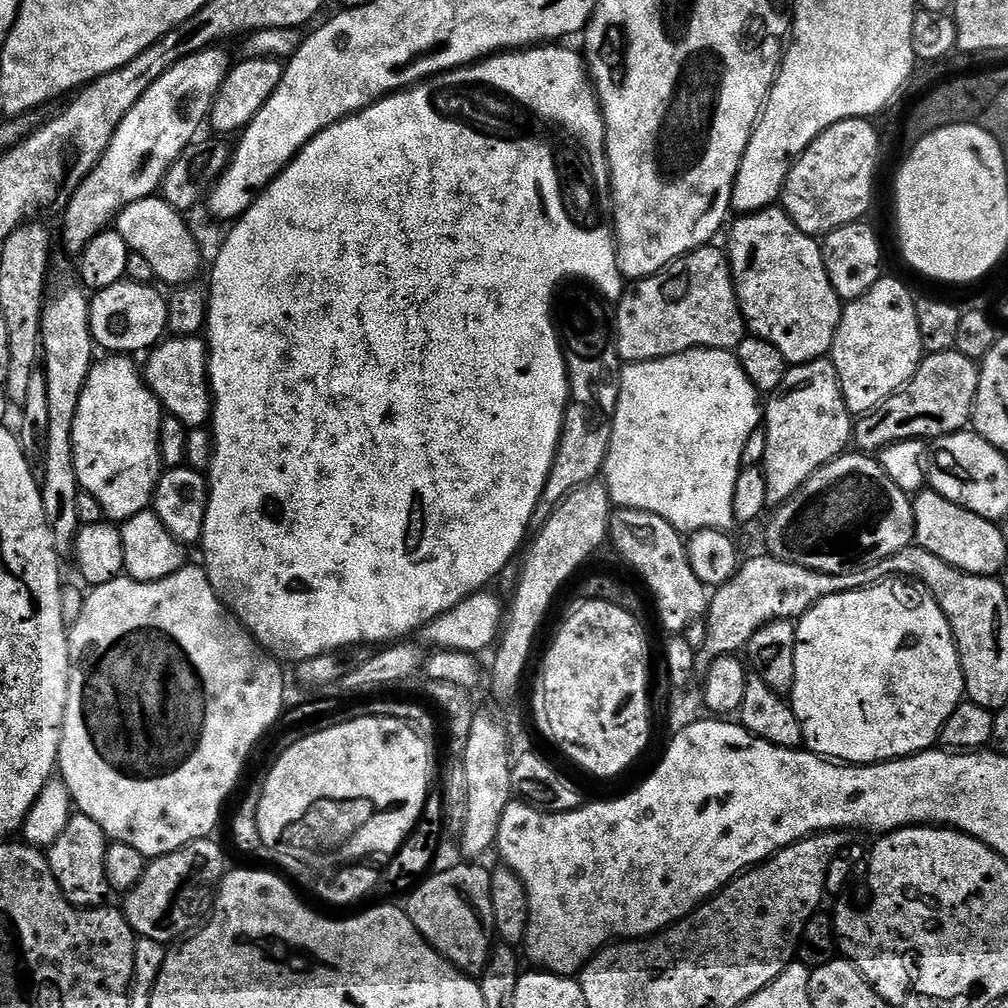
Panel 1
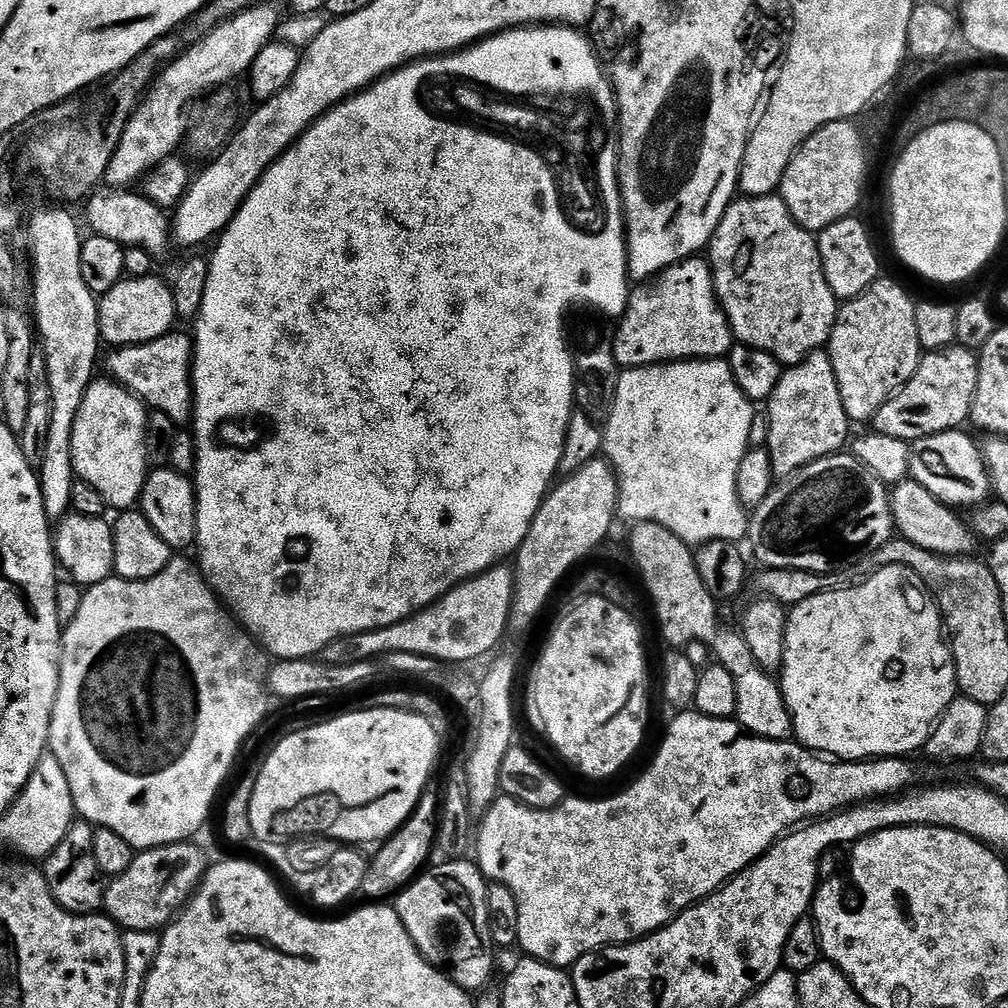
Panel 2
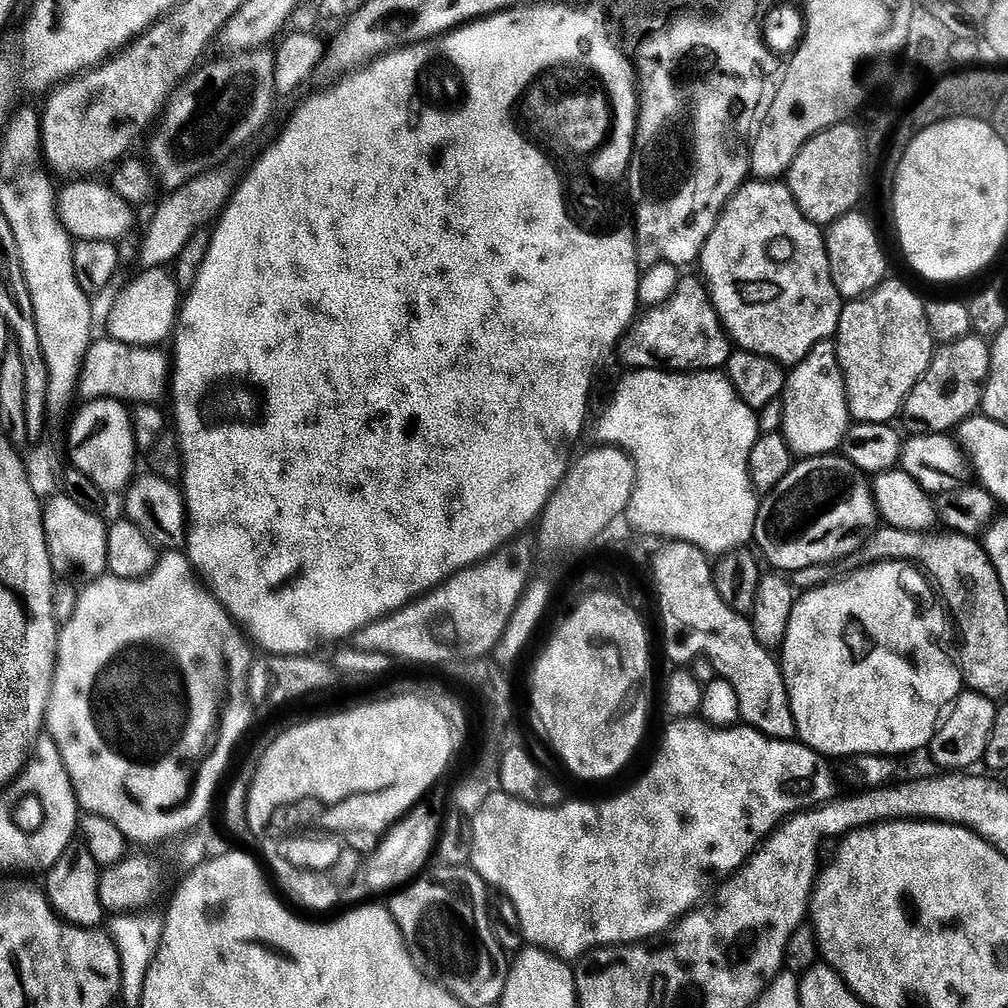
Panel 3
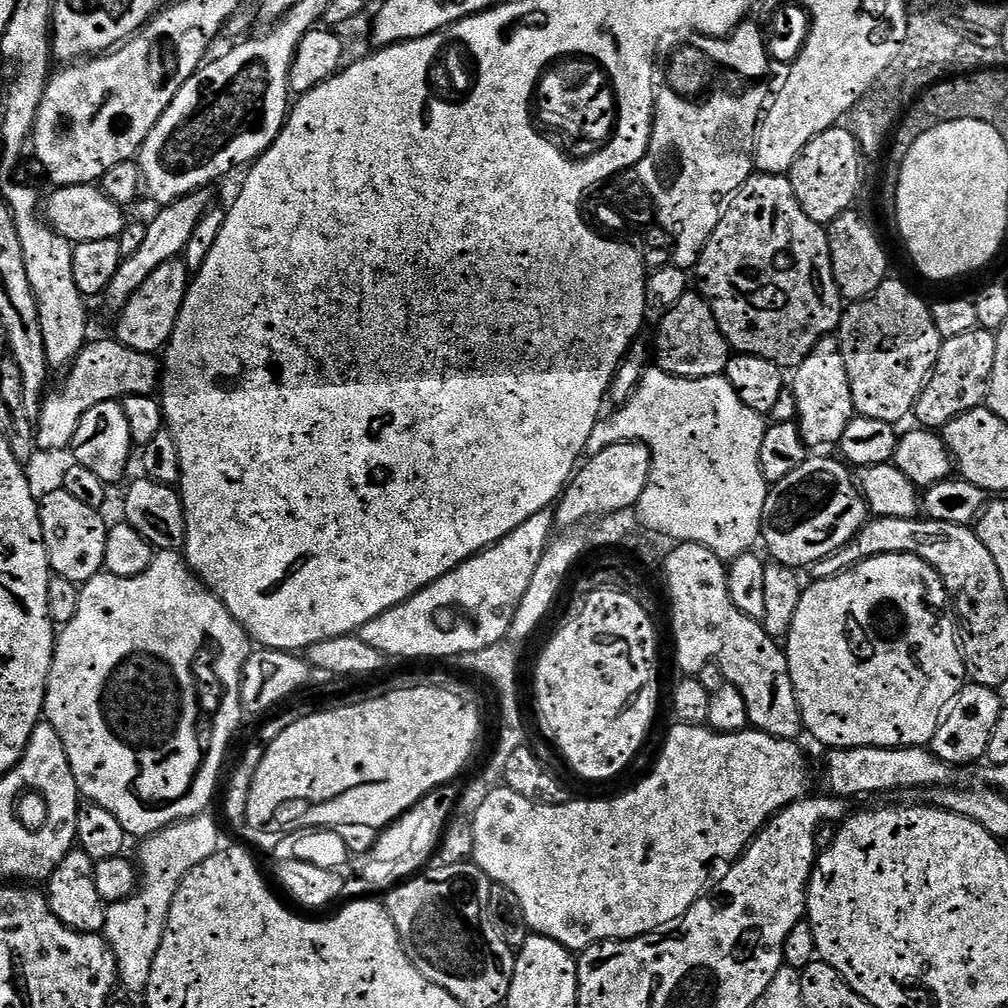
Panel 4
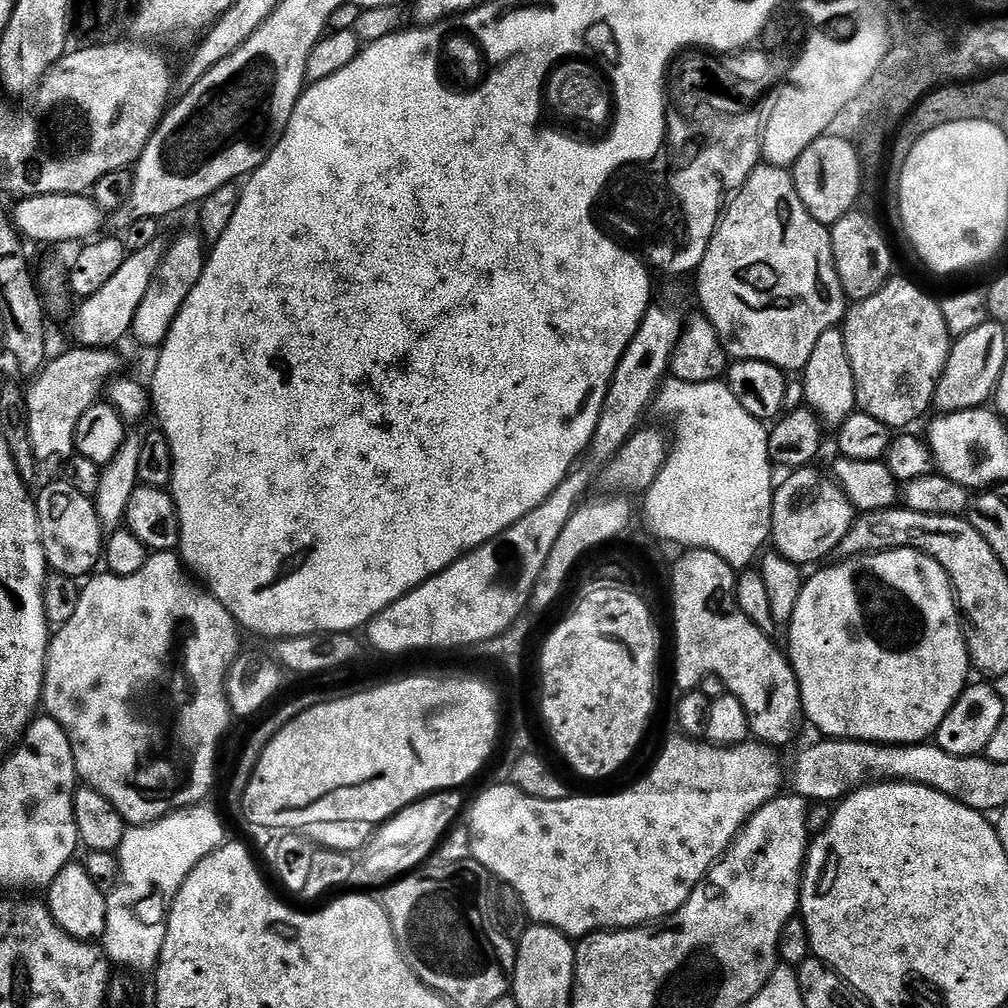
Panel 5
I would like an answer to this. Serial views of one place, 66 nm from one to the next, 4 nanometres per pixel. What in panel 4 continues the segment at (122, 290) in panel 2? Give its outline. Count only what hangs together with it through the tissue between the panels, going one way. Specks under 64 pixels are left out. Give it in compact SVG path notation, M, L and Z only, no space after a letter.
M183 259L167 260L158 266L158 270L151 272L146 282L142 282L139 290L119 309L120 321L116 324L115 339L139 352L159 353L176 329L176 319L180 307L184 305L184 294L188 291L189 283L190 269Z

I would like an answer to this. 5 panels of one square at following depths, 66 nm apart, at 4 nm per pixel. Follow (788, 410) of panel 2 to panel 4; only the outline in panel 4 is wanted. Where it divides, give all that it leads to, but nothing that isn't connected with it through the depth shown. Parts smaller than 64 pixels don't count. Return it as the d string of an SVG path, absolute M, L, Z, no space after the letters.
M829 334L824 337L823 340L820 340L816 344L816 349L813 350L812 353L810 353L809 356L807 356L802 363L799 364L799 366L794 370L794 375L796 376L793 378L791 377L790 380L790 396L793 396L794 399L796 399L796 416L798 419L800 419L800 424L798 423L798 436L801 441L809 449L812 450L824 450L824 447L827 446L827 444L832 444L832 446L839 445L840 439L842 438L842 434L846 430L846 426L848 423L851 422L851 420L854 419L854 409L852 406L852 391L850 390L850 378L846 374L846 364L844 362L844 359L842 358L842 354L840 353L840 342L839 339L835 335Z

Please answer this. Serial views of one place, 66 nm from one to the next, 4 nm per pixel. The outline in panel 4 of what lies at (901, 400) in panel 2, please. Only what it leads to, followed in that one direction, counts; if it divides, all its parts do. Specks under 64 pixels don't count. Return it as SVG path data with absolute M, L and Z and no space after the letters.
M973 330L958 334L958 338L944 340L932 371L932 377L926 382L922 394L916 399L914 417L921 429L942 430L964 412L981 407L988 395L988 383L994 370L996 338L991 332Z

